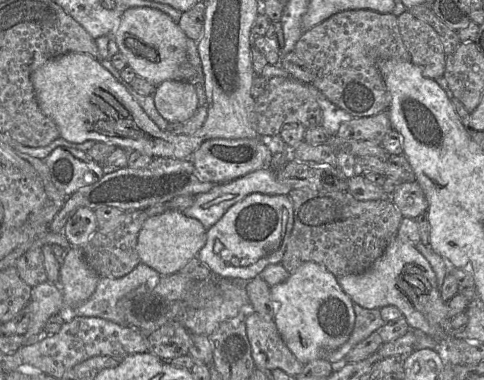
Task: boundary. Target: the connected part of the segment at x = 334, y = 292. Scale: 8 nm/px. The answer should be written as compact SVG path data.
M308 261L290 273L283 282L271 287L271 300L275 305L274 322L284 343L298 361L307 364L327 356L344 344L350 337L355 322L353 301L344 293L338 279L325 267Z

